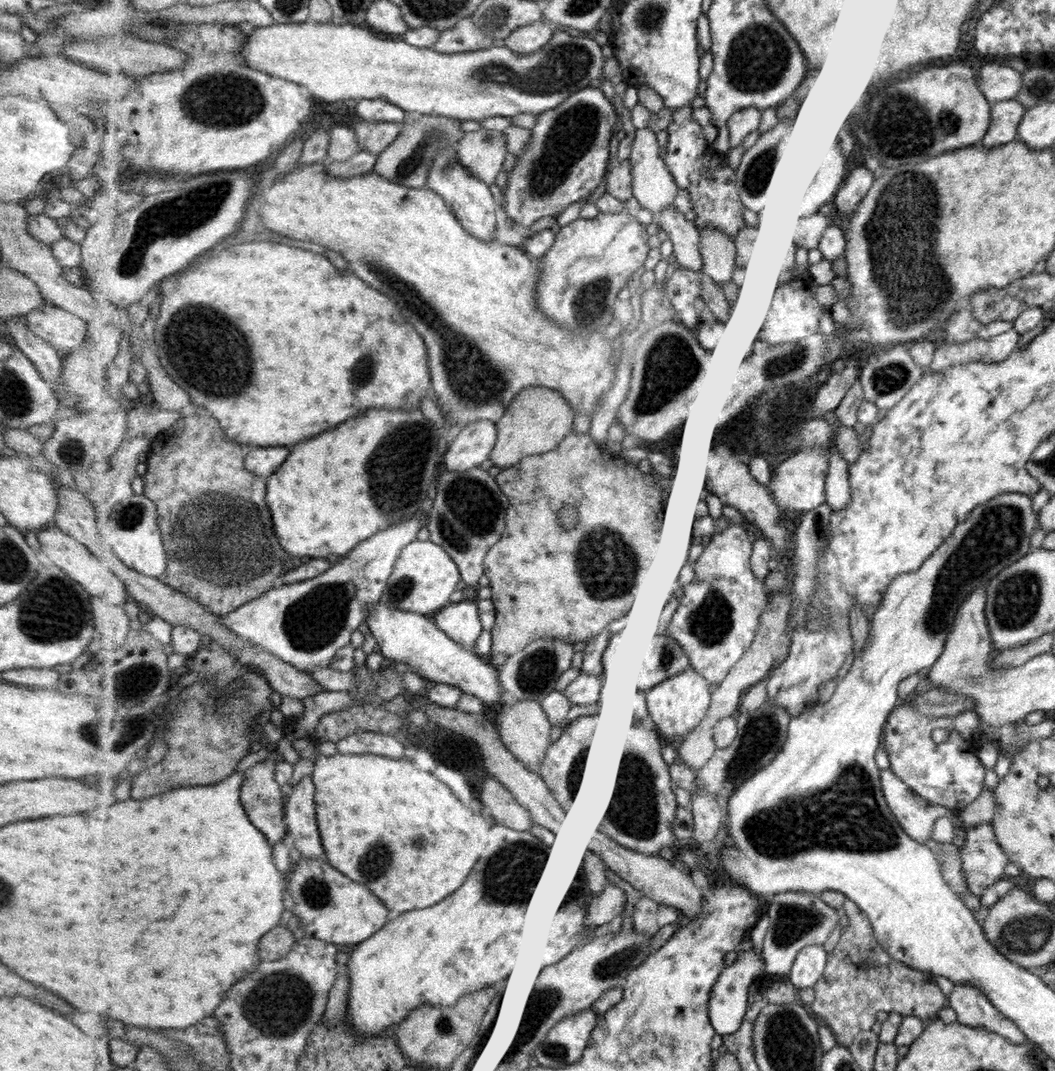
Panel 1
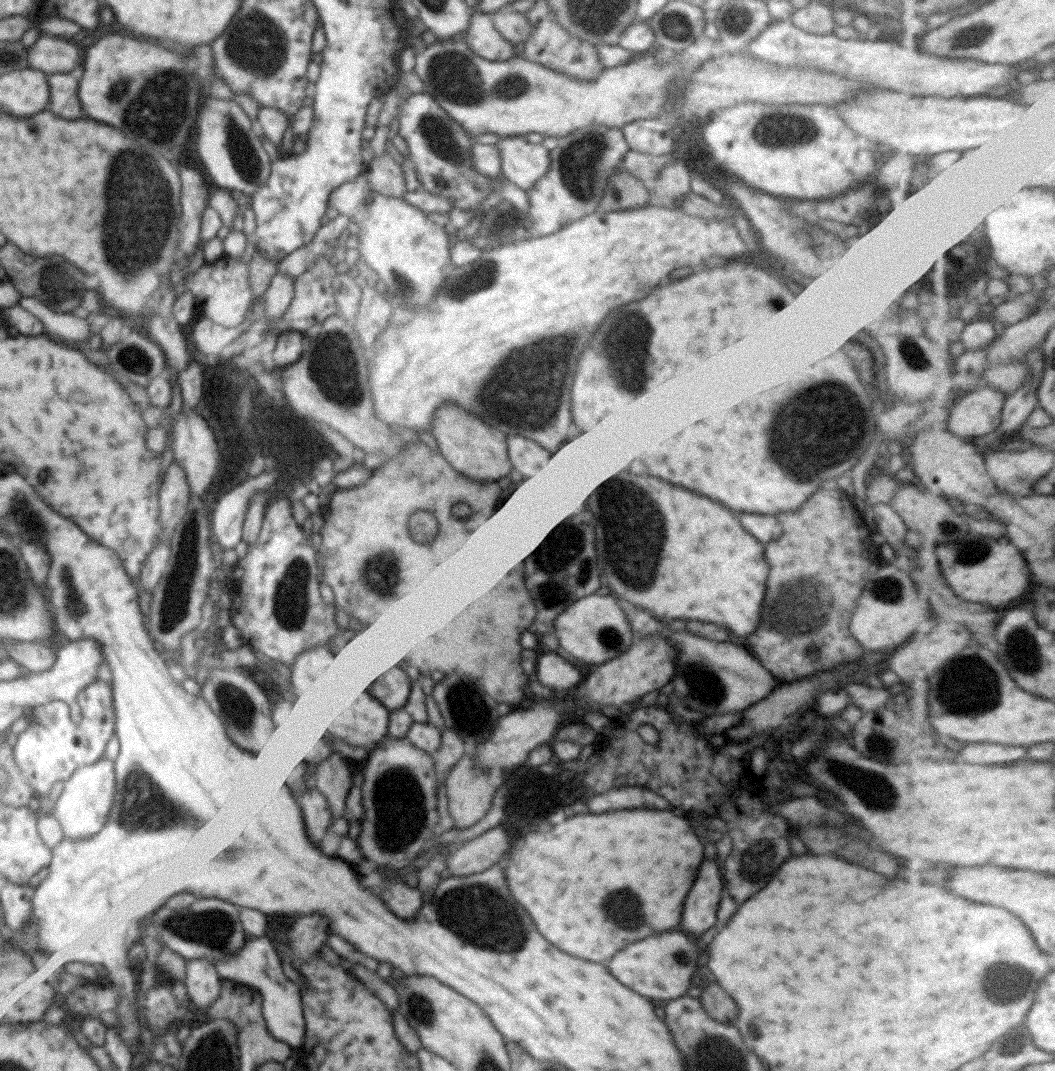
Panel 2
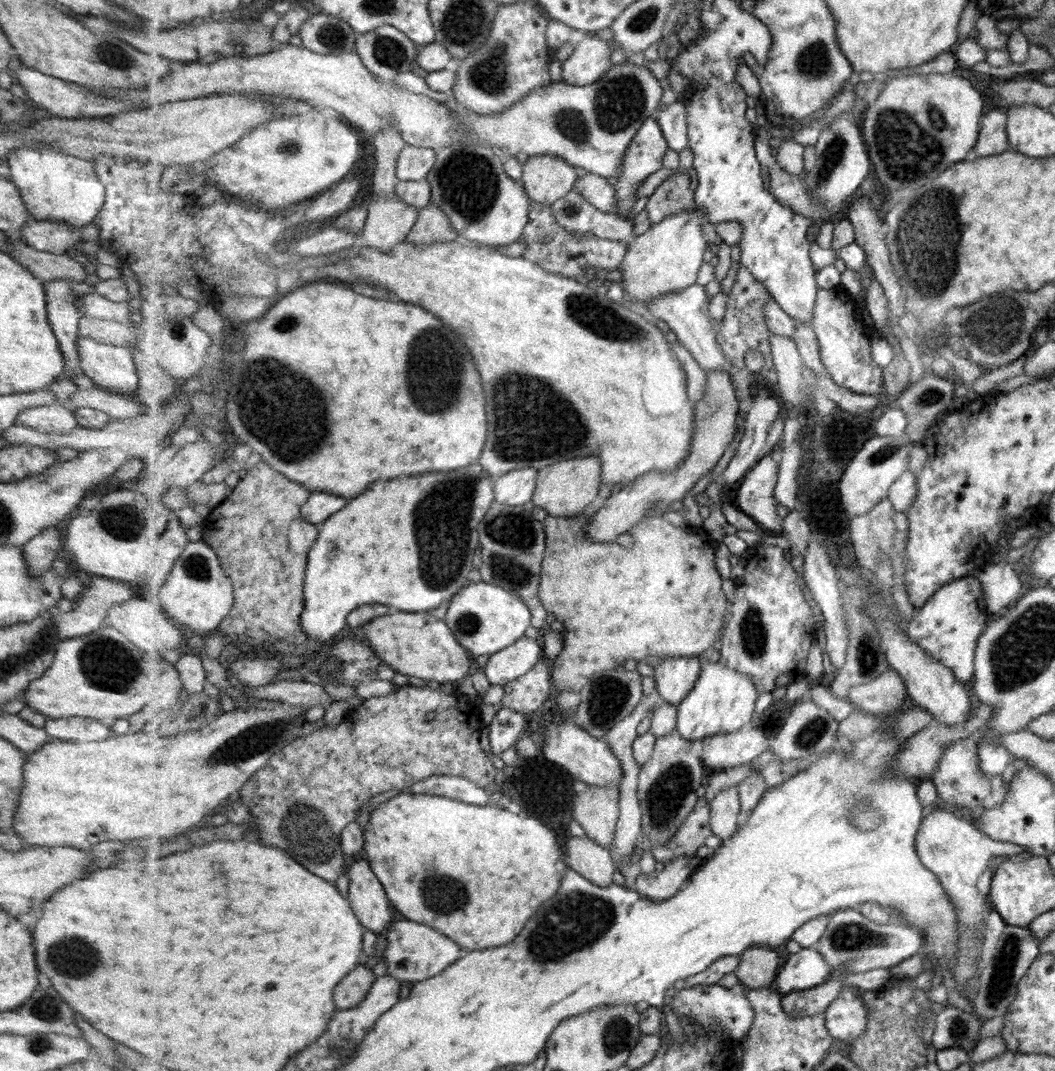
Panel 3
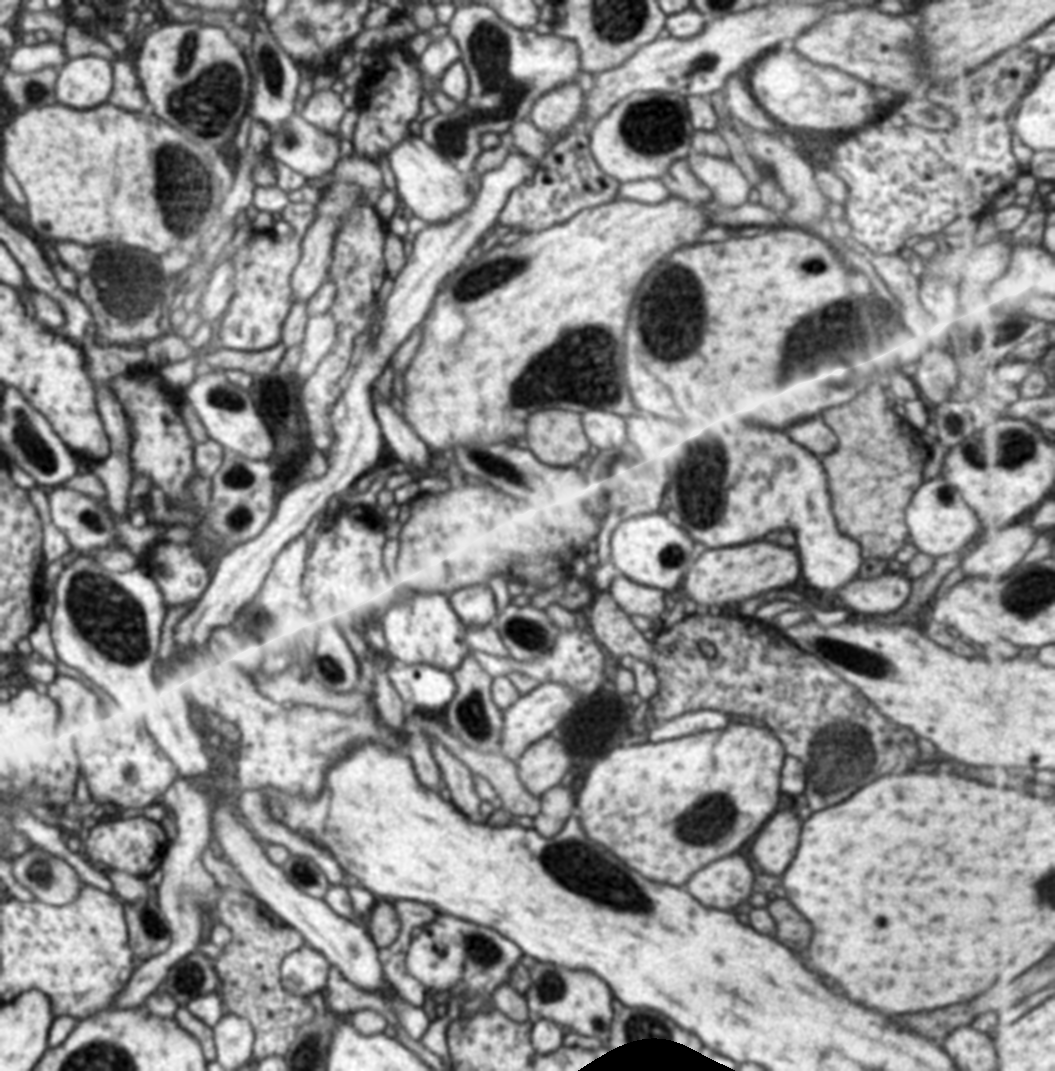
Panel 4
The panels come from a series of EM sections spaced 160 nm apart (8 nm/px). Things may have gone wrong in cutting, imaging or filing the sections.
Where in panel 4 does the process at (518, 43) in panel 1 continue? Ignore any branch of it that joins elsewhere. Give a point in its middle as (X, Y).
(516, 6)

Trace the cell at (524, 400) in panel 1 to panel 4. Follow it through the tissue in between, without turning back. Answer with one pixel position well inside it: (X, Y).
(555, 436)

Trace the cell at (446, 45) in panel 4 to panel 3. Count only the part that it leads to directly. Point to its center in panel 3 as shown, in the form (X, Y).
(672, 118)

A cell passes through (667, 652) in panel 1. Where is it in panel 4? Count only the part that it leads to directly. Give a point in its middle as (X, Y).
(475, 605)

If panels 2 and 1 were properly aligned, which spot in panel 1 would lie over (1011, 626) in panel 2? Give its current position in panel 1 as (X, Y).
(15, 544)

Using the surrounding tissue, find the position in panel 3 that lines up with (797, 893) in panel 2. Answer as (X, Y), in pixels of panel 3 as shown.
(269, 873)

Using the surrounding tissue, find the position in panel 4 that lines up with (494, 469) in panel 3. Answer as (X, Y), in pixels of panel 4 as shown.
(629, 415)

